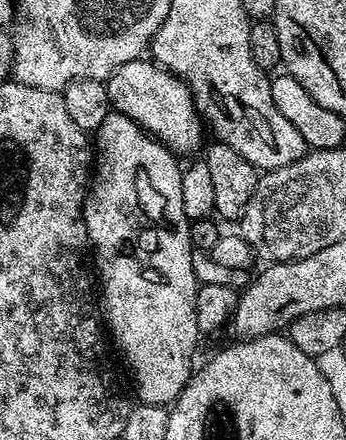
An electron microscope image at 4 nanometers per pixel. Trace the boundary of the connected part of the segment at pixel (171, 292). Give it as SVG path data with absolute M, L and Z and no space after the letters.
M111 112L104 124L100 124L96 138L102 141L102 155L96 158L84 213L92 258L98 261L96 274L102 277L100 306L104 311L104 322L112 338L114 333L134 373L134 382L138 385L137 401L148 406L169 407L182 395L182 389L192 377L190 361L200 341L196 324L199 283L192 268L191 219L184 212L184 200L180 200L183 167L178 166L179 159L167 146L150 137L123 114Z

